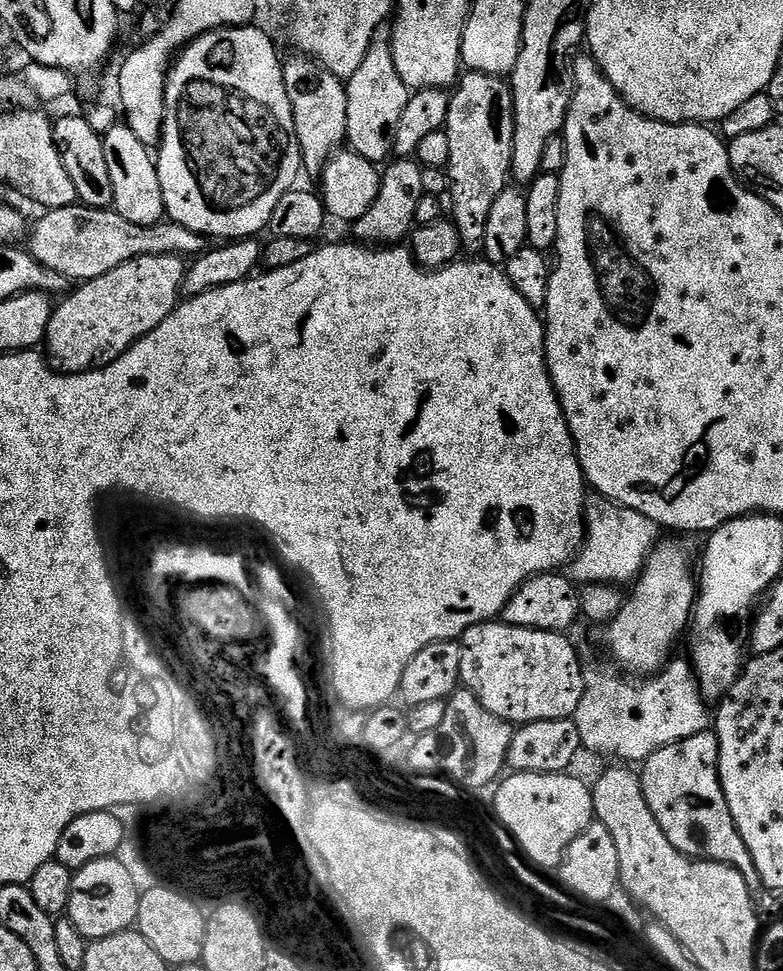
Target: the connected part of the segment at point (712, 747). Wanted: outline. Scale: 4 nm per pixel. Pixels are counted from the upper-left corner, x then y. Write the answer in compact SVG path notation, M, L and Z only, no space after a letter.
M715 731L699 732L694 738L674 742L658 750L649 760L643 761L644 772L639 773L640 781L650 802L658 826L670 838L672 845L693 860L709 860L730 866L746 878L748 889L753 894L765 891L762 878L734 826L734 814L726 806L726 794L720 785L720 743Z

